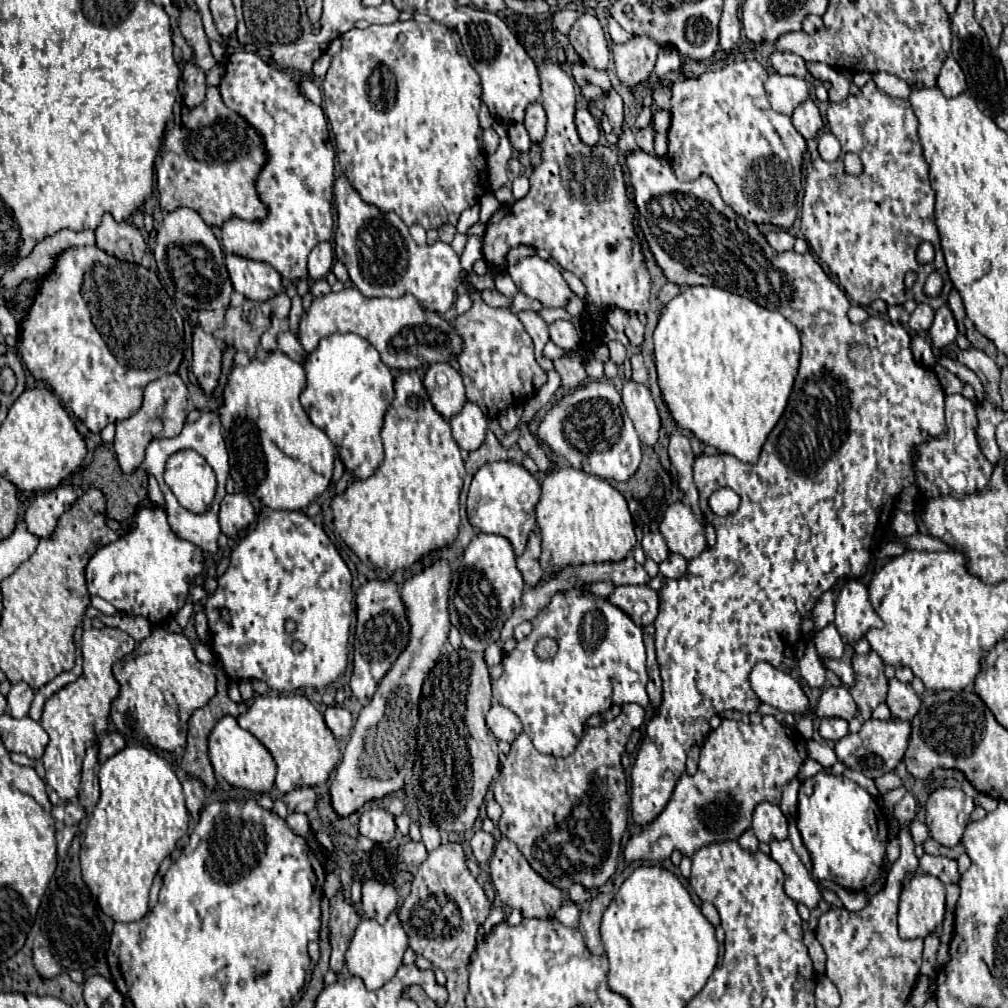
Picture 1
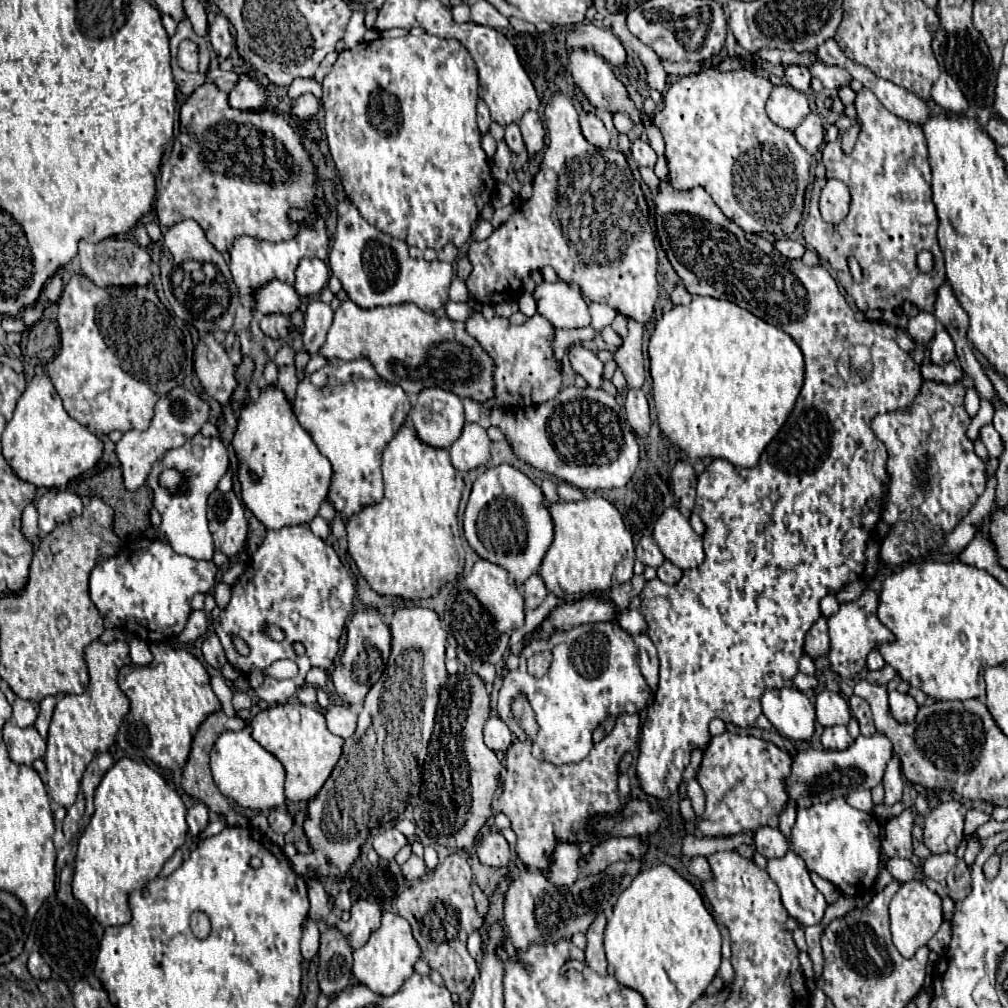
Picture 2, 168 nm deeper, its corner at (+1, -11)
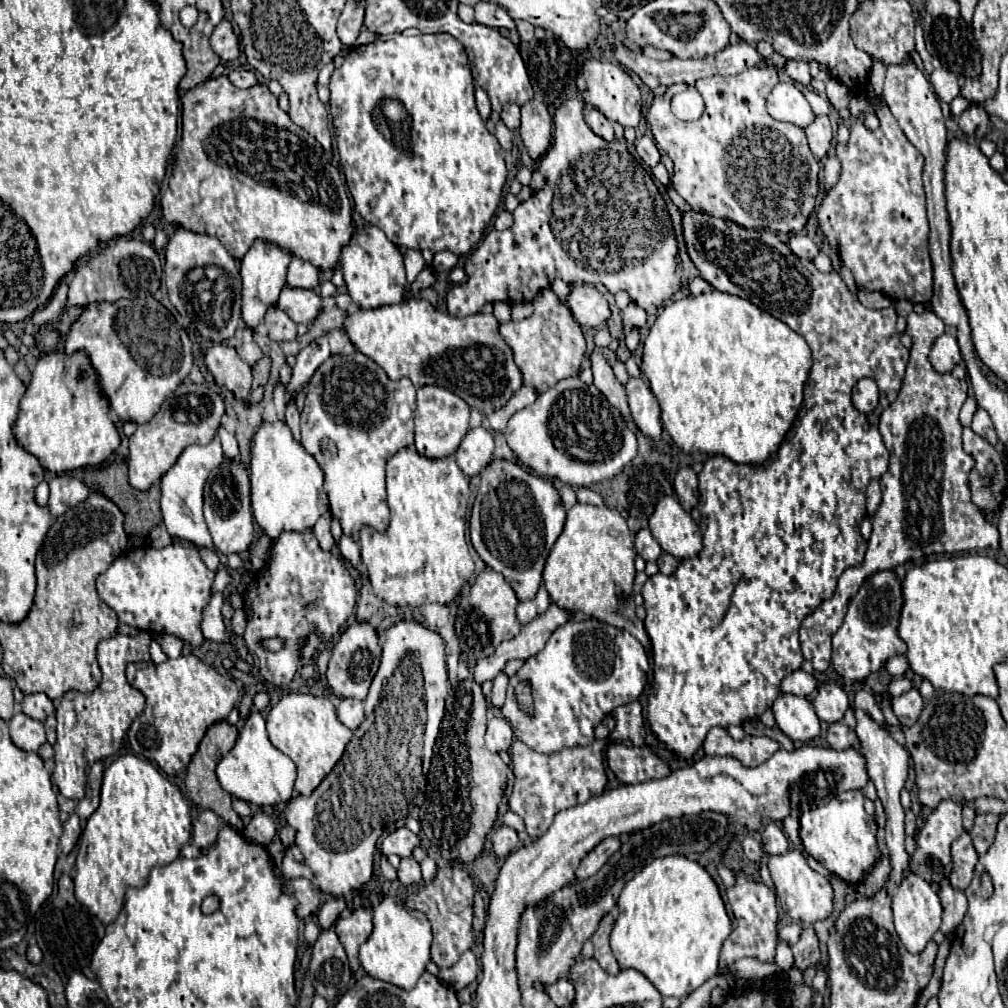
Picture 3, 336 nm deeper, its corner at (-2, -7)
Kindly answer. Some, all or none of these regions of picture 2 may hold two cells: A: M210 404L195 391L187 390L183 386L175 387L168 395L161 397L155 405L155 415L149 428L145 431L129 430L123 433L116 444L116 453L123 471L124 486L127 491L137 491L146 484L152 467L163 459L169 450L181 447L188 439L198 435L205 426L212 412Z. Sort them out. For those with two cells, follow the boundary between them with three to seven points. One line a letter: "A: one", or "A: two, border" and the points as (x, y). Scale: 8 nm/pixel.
A: one

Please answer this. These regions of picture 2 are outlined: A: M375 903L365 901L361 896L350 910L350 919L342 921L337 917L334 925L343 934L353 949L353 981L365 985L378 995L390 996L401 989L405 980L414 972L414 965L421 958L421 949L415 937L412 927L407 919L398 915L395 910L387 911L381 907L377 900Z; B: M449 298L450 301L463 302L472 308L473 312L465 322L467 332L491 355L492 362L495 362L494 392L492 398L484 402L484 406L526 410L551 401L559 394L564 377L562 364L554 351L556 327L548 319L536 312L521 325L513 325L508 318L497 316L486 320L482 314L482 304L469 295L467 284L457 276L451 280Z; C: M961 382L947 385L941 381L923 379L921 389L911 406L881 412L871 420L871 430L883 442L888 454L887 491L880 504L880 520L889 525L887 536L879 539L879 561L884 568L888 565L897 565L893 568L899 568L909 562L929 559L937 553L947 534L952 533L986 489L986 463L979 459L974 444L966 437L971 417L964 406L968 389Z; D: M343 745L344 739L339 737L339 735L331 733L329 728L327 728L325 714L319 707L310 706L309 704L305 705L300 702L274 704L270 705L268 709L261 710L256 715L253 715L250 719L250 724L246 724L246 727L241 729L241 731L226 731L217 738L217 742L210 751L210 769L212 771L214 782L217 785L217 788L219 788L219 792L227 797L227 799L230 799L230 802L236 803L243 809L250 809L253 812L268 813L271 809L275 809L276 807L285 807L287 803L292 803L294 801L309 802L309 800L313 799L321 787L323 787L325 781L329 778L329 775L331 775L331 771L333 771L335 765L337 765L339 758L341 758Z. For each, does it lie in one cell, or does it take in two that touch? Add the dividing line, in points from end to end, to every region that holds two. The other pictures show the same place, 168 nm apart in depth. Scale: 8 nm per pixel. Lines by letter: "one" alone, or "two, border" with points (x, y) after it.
A: two, border (383, 909), (380, 916), (380, 924), (369, 934), (367, 940), (360, 947), (353, 950)
B: one
C: one
D: two, border (250, 723), (251, 735), (284, 768), (283, 791), (287, 802)

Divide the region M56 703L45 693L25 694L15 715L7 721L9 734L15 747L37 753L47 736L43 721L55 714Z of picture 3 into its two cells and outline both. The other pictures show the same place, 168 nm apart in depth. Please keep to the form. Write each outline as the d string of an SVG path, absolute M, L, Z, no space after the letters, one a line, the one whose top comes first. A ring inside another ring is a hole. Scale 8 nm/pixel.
M45 693L25 694L17 707L24 715L43 722L48 716L55 714L56 703Z
M21 711L7 721L9 734L15 747L30 753L37 753L44 743L47 743L47 736L43 722L32 719Z

